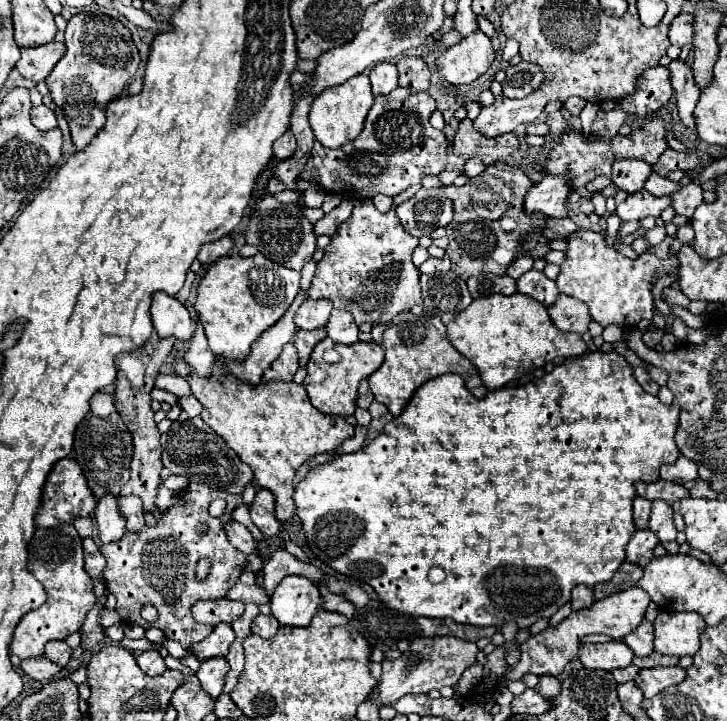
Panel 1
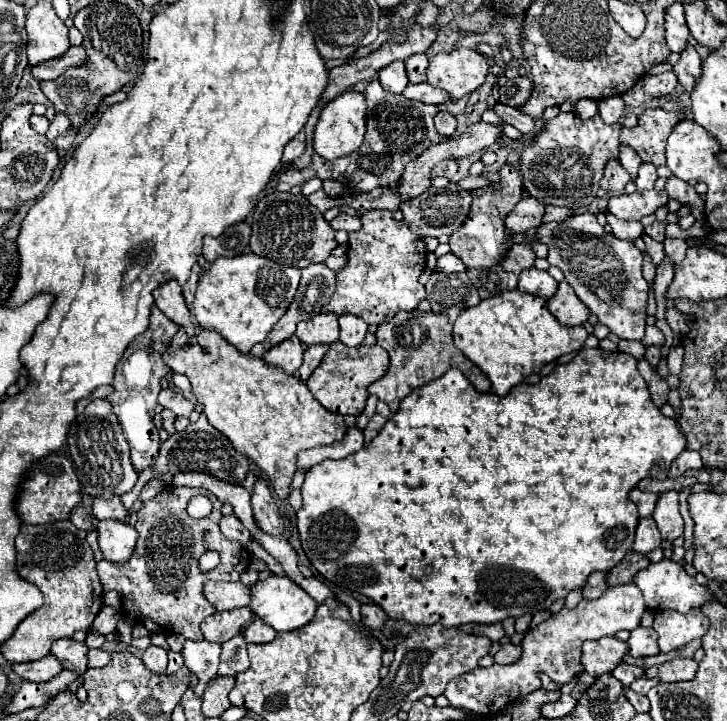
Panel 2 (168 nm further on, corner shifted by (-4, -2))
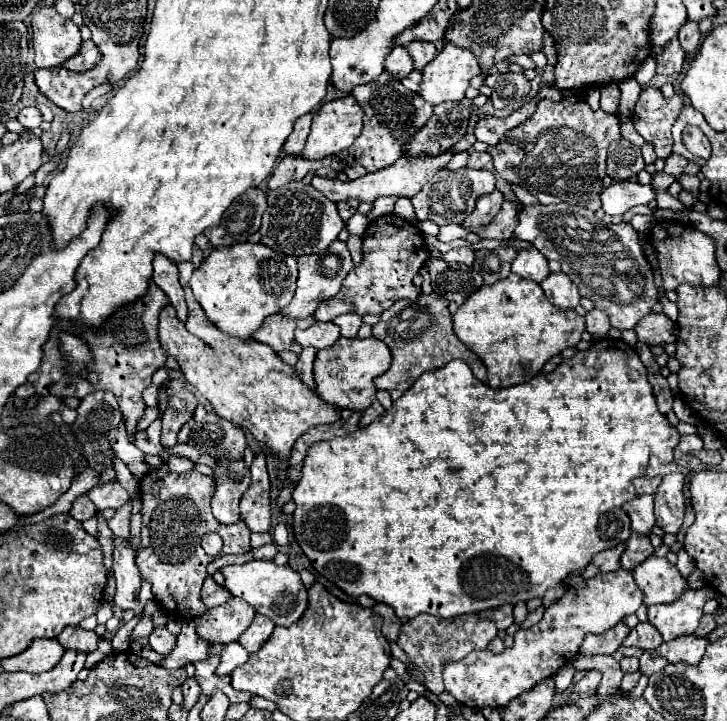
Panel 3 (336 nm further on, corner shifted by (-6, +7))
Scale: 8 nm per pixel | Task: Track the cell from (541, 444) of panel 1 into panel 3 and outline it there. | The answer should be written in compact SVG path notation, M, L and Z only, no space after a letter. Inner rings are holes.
M606 337L594 341L590 349L578 351L572 359L562 361L552 373L540 373L528 383L504 389L488 387L472 375L464 361L454 359L432 373L420 375L420 379L416 379L416 383L392 403L392 409L386 410L368 427L360 427L348 437L316 443L308 449L302 477L292 493L296 503L294 535L304 555L320 575L350 595L366 593L374 601L394 607L398 617L412 619L420 613L430 613L434 617L450 619L496 609L506 603L516 605L518 601L542 597L546 589L562 583L568 575L582 571L598 551L612 549L628 541L630 519L622 505L636 497L632 480L645 474L650 455L656 455L662 463L672 461L678 441L680 433L656 407L644 363L622 339Z

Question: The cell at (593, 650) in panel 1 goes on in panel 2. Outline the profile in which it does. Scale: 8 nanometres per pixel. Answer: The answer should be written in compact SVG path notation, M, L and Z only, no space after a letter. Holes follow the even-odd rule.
M600 638L594 642L582 644L582 666L584 672L592 676L602 676L612 672L620 662L622 656L628 654L628 644L618 638Z

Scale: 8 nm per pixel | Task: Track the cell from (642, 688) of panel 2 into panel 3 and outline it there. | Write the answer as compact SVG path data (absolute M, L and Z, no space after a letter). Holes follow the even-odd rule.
M648 651L648 653L644 653L644 655L640 657L640 673L646 675L646 677L658 673L664 665L666 665L666 661L660 659L654 651Z

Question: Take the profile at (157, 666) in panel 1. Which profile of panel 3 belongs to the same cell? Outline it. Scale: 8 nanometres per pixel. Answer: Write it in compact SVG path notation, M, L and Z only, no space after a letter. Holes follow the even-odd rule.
M158 627L158 629L154 629L154 631L150 633L148 643L150 643L150 647L152 647L156 653L160 653L160 655L170 655L172 649L174 649L174 645L176 645L176 637L174 637L166 627Z

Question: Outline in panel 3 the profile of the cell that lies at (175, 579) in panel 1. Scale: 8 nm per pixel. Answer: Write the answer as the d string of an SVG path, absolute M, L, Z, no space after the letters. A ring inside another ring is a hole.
M152 469L140 481L142 497L142 533L140 547L136 551L136 565L140 577L152 583L152 593L156 603L166 611L170 619L190 621L202 617L208 607L200 599L202 581L206 577L206 567L214 559L204 553L200 539L206 533L218 533L224 539L222 553L248 553L250 551L250 529L242 523L222 525L216 521L210 509L210 499L214 495L212 477L200 471L190 471L188 475L178 475L162 469Z

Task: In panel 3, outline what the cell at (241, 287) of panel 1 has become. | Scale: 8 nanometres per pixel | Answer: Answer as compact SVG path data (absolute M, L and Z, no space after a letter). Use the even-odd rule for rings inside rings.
M236 243L232 247L214 249L190 279L190 289L208 315L208 319L224 333L250 339L266 317L276 315L292 301L296 291L298 265L290 255L276 253L262 243Z

